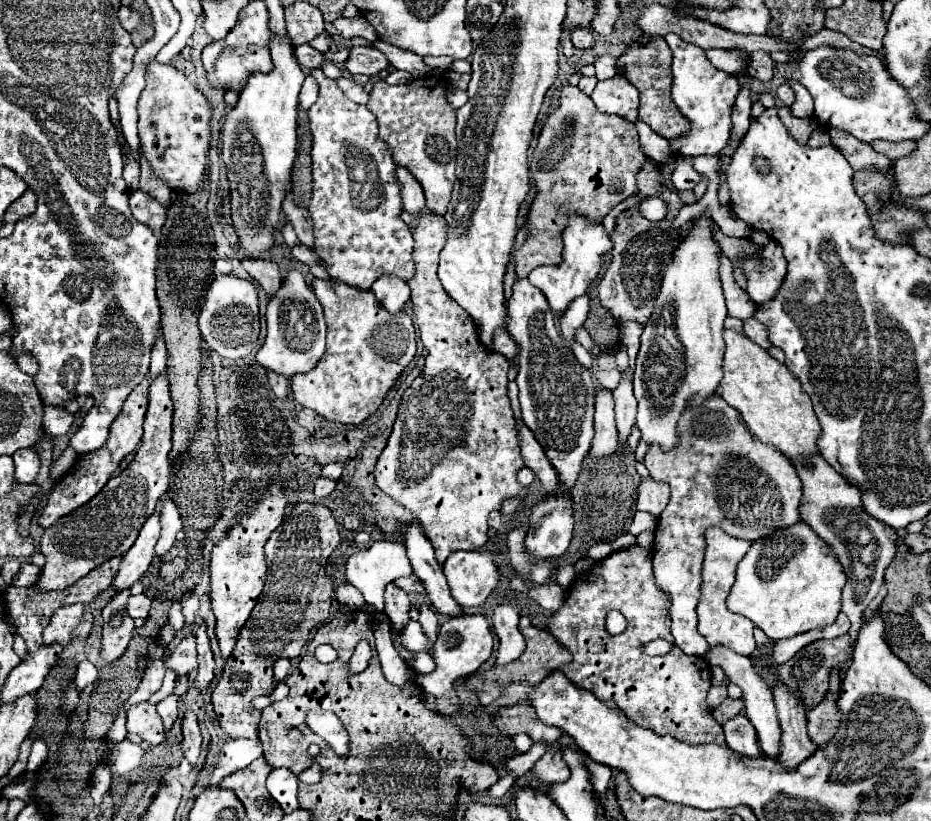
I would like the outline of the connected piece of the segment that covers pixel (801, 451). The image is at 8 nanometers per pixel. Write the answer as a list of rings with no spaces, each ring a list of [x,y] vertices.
[[[726,329],[724,333],[724,379],[720,381],[720,395],[728,405],[742,413],[748,429],[768,445],[774,445],[784,457],[818,455],[816,441],[820,439],[820,421],[812,409],[810,397],[800,389],[798,379],[768,355],[766,349],[752,343],[746,335]]]

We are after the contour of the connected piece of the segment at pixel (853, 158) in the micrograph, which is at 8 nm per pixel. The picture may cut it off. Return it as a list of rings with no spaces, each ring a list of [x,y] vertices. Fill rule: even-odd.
[[[828,129],[828,135],[830,135],[832,145],[840,149],[840,153],[848,159],[848,163],[852,165],[854,171],[870,169],[870,167],[886,169],[890,165],[890,161],[884,155],[876,153],[870,145],[856,141],[856,137],[852,137],[840,129]]]

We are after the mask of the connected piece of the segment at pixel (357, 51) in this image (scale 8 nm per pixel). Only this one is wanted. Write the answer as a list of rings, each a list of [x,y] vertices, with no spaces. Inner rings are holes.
[[[352,47],[350,57],[346,59],[346,69],[348,69],[352,75],[360,73],[360,75],[372,77],[372,75],[380,73],[382,69],[386,69],[388,65],[390,65],[390,63],[388,63],[386,55],[380,53],[380,51],[374,49],[374,47]]]

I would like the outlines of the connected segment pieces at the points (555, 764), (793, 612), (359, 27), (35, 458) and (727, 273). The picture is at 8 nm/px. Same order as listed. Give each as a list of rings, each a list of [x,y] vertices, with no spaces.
[[[550,747],[538,761],[536,765],[532,767],[532,775],[546,783],[546,785],[552,785],[552,783],[564,783],[568,781],[570,777],[570,769],[566,765],[566,761],[560,757],[560,751]]]
[[[796,523],[788,529],[778,529],[776,533],[752,543],[746,557],[738,563],[736,581],[726,599],[726,607],[732,613],[748,617],[770,639],[774,641],[790,639],[798,633],[804,633],[816,627],[826,627],[836,619],[836,615],[840,613],[840,599],[842,599],[840,591],[844,583],[846,583],[846,575],[840,563],[836,561],[832,549],[806,523]]]
[[[362,15],[352,17],[352,19],[348,19],[348,17],[338,17],[338,19],[334,21],[334,27],[336,27],[336,31],[338,31],[342,37],[346,37],[346,39],[350,39],[350,37],[364,37],[364,39],[368,39],[368,41],[376,41],[376,39],[378,39],[378,37],[376,37],[376,31],[372,29],[372,25],[368,25],[368,19],[364,19]]]
[[[20,449],[14,455],[14,465],[16,465],[16,481],[18,483],[34,483],[40,471],[40,453],[36,449]]]
[[[720,253],[720,281],[724,289],[726,307],[730,317],[738,317],[742,321],[750,319],[756,313],[756,305],[750,301],[748,293],[742,291],[732,277],[732,263]]]

